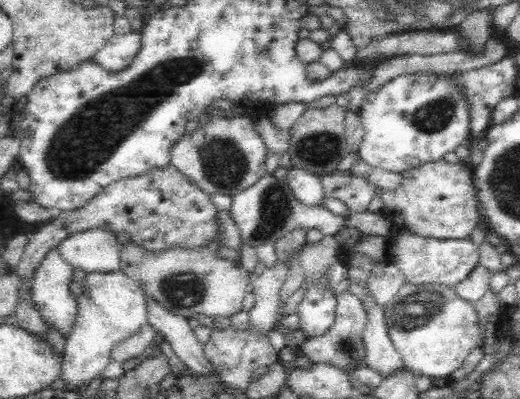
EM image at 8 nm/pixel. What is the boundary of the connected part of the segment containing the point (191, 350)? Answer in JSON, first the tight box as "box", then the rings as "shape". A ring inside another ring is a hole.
{"box":[146,295,214,374],"shape":[[[147,295],[146,300],[150,326],[168,341],[181,363],[190,367],[196,374],[214,373],[214,367],[211,367],[211,363],[205,358],[202,344],[190,327],[189,320],[178,315],[174,316]]]}

